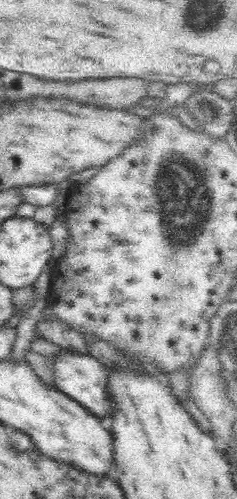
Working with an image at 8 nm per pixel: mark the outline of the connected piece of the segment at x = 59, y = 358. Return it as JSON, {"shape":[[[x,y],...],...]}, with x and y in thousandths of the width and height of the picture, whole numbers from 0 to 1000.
{"shape":[[[253,697],[219,715],[224,774],[439,844],[464,834],[464,808],[439,786],[447,743],[451,737],[430,735],[405,719],[367,709],[338,709],[312,699]]]}

